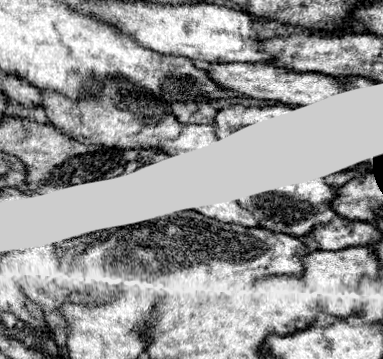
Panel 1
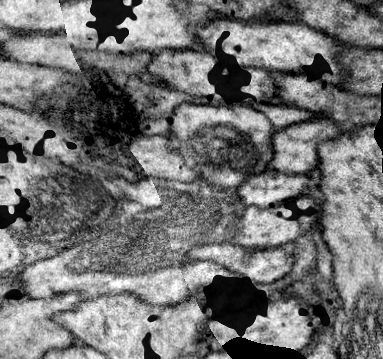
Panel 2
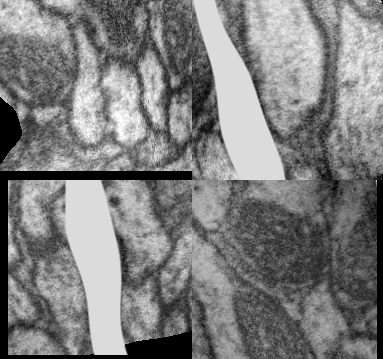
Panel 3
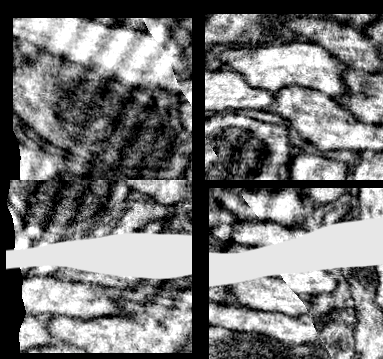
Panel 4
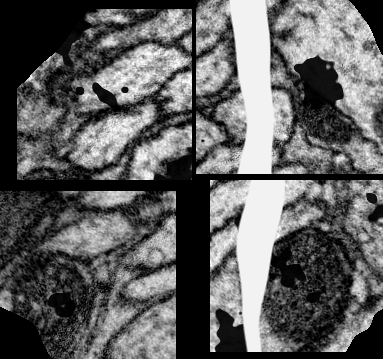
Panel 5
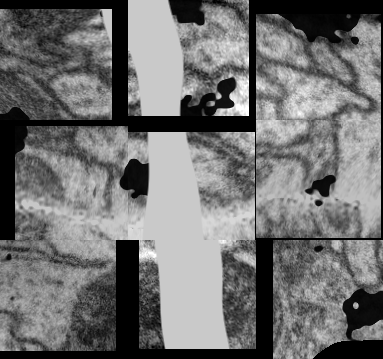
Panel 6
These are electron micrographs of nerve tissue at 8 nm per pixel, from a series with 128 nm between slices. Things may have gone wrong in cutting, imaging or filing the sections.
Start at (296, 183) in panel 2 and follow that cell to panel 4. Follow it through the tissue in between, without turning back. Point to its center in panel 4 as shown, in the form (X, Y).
(291, 208)

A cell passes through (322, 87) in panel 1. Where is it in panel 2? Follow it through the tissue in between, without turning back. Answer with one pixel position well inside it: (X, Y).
(197, 73)

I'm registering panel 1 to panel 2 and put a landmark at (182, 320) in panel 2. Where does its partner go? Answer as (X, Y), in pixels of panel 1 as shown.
(223, 309)

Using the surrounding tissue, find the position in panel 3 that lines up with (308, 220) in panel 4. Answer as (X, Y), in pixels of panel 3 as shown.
(148, 102)

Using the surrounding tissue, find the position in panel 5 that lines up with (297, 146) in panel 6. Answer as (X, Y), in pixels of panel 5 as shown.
(217, 92)

